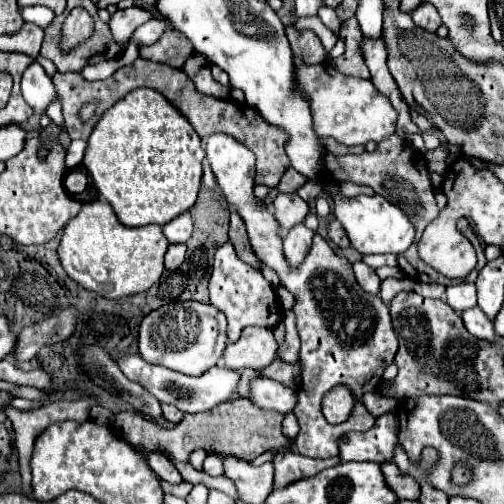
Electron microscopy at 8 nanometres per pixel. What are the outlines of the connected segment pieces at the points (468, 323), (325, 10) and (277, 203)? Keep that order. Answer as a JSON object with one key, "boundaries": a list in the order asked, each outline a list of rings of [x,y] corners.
{"boundaries":[[[[474,306],[472,310],[464,310],[462,312],[462,320],[464,320],[464,326],[466,330],[480,338],[480,340],[496,340],[496,334],[494,334],[494,324],[482,314],[482,310],[478,306]]],[[[322,6],[318,10],[318,17],[331,31],[333,31],[335,34],[339,33],[341,21],[334,9],[327,6]]],[[[280,194],[274,200],[274,216],[276,216],[278,224],[286,230],[304,222],[308,212],[310,212],[308,202],[304,202],[298,194]]]]}

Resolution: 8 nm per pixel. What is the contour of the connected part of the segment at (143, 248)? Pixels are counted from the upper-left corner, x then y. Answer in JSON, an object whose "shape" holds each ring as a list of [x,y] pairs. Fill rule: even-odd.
{"shape":[[[99,198],[84,204],[80,214],[66,224],[58,254],[72,280],[82,284],[86,290],[116,300],[146,292],[154,282],[158,282],[164,272],[164,254],[168,270],[176,270],[184,262],[186,244],[168,244],[170,242],[164,238],[160,226],[148,224],[142,228],[128,228],[116,218],[112,206]]]}

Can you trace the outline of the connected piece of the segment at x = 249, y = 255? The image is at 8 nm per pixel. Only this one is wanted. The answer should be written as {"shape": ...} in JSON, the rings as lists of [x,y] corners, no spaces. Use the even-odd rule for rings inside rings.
{"shape":[[[232,212],[230,216],[230,242],[234,244],[236,248],[236,254],[250,266],[254,268],[260,268],[260,262],[256,258],[256,254],[252,252],[250,248],[250,240],[248,240],[248,234],[246,234],[246,226],[244,226],[244,220],[240,218],[240,214]]]}

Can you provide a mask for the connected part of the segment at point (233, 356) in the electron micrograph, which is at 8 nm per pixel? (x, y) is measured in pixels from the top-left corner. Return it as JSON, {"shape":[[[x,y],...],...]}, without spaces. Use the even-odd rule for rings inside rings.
{"shape":[[[244,328],[238,342],[224,350],[224,364],[232,370],[254,368],[262,370],[276,358],[276,340],[268,328]]]}

